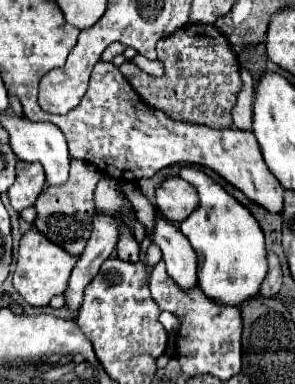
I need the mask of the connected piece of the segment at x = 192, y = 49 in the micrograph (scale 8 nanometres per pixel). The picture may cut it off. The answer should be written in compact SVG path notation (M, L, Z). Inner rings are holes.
M188 24L176 30L158 42L158 58L166 68L162 78L148 76L130 60L120 66L124 78L134 86L146 104L164 110L172 120L184 120L212 128L232 126L230 110L236 104L242 80L236 54L230 42L216 30L216 26Z

